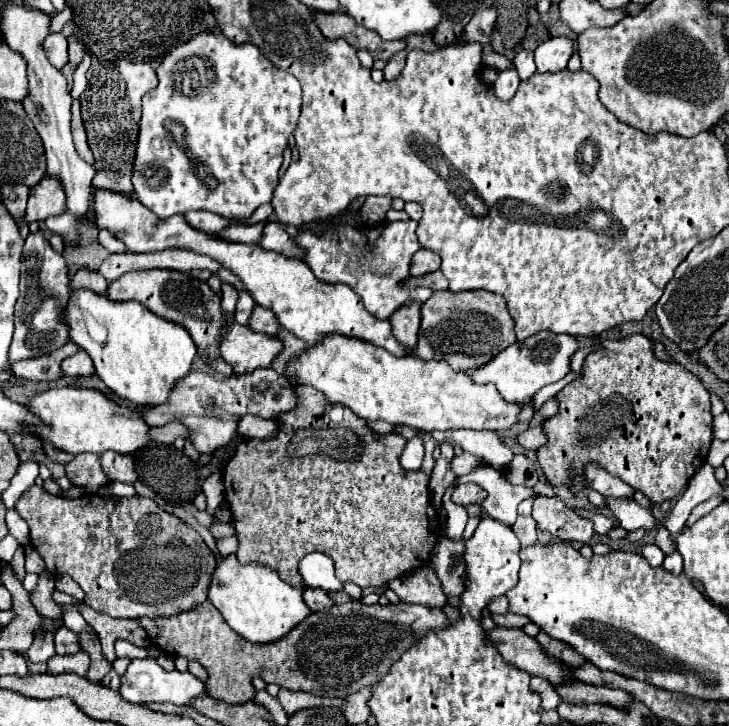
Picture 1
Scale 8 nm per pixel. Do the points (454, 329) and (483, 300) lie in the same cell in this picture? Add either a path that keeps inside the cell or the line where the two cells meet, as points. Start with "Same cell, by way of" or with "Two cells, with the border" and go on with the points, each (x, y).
Same cell, by way of (460, 307)

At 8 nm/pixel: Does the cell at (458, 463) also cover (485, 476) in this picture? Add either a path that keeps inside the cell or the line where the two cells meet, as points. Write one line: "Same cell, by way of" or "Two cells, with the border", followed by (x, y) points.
Two cells, with the border (456, 477), (458, 478), (462, 477), (463, 475), (468, 475), (469, 473), (475, 471), (475, 469), (479, 469), (479, 467), (490, 466)

